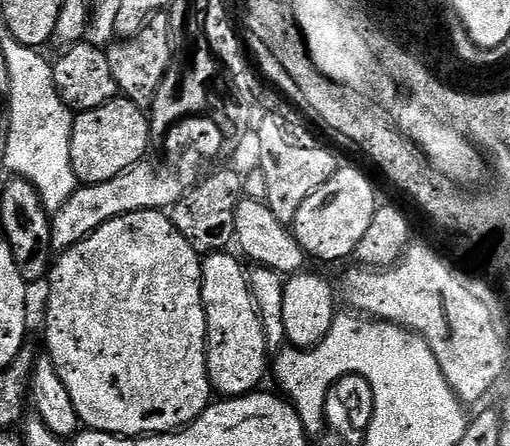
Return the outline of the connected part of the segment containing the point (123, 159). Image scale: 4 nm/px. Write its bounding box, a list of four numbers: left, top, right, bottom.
[70,95,152,185]

